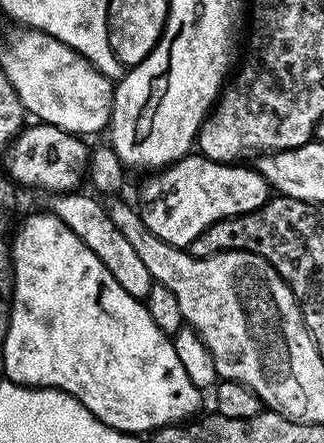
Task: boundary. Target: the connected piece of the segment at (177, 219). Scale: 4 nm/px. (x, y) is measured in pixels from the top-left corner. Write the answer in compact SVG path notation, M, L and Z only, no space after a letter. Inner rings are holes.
M199 154L183 156L175 164L169 164L167 168L149 176L152 177L140 188L140 217L150 230L150 234L162 238L162 242L170 242L170 246L175 248L187 249L188 244L194 242L194 238L198 238L198 234L202 234L202 230L206 230L214 222L231 216L250 214L270 199L266 178L261 172L257 172L255 167L245 166L240 162L219 164Z

